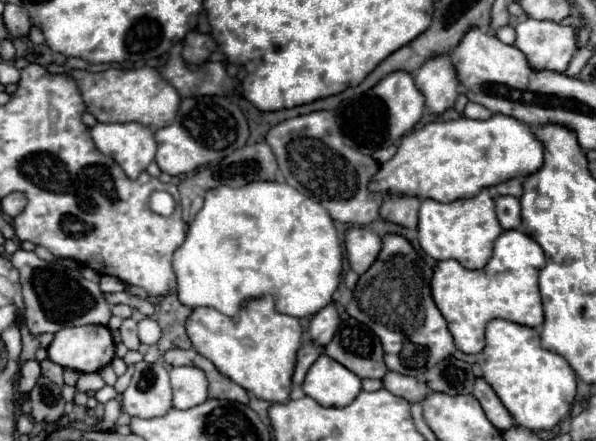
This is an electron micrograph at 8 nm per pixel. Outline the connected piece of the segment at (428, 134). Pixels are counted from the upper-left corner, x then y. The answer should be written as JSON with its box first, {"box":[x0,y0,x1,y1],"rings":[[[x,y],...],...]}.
{"box":[368,114,542,202],"rings":[[[494,114],[488,120],[470,120],[460,116],[450,122],[430,122],[420,130],[406,134],[392,160],[384,162],[380,170],[372,176],[368,190],[414,196],[420,200],[432,198],[436,202],[454,202],[458,198],[472,198],[482,188],[490,188],[498,182],[510,180],[514,176],[526,176],[542,166],[542,144],[534,138],[532,130],[518,122],[516,118]]]}

